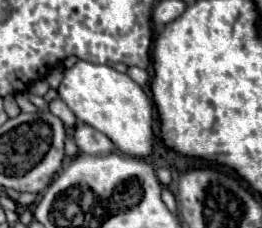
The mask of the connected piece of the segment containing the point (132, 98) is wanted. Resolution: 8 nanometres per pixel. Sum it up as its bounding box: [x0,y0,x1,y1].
[59,61,153,159]

